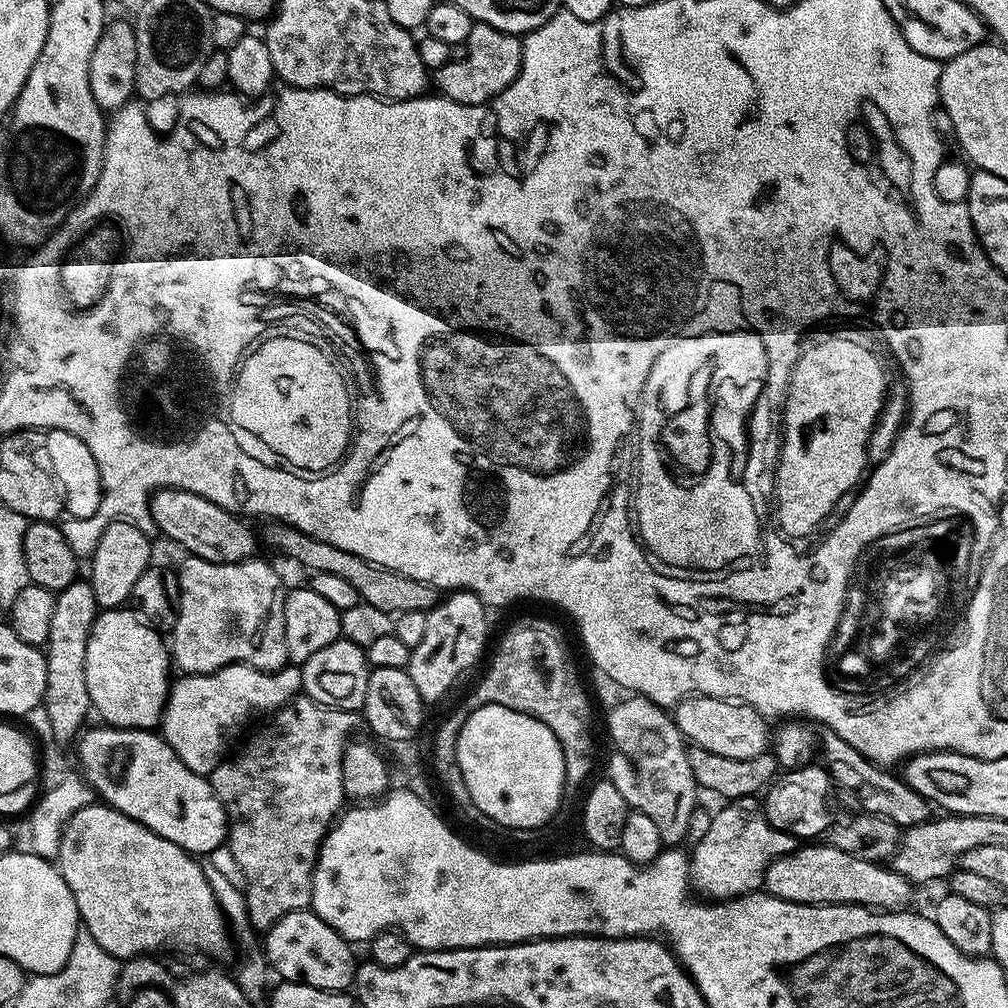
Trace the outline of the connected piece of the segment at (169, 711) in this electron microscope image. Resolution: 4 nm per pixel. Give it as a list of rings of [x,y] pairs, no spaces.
[[[231,664],[210,674],[184,674],[179,678],[177,684],[175,681],[171,685],[168,703],[164,705],[162,735],[180,761],[203,777],[229,755],[228,747],[251,720],[275,713],[277,708],[296,699],[302,688],[302,672],[296,666],[263,672],[249,664]]]

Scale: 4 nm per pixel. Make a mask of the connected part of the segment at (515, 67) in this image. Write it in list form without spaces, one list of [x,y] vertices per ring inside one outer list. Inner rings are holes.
[[[473,23],[463,52],[464,60],[453,58],[434,72],[435,91],[459,104],[484,104],[493,100],[514,82],[522,66],[521,37],[511,36],[489,24]]]

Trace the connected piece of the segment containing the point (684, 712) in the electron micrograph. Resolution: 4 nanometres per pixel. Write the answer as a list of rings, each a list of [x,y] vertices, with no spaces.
[[[690,694],[674,709],[674,719],[680,735],[689,745],[697,744],[710,754],[722,754],[722,758],[758,758],[769,751],[769,721],[756,708],[734,700],[720,700],[716,696]]]

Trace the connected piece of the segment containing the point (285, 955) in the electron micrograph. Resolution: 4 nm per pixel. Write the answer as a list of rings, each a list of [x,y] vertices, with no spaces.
[[[311,910],[291,912],[278,918],[278,922],[274,922],[274,926],[270,926],[263,933],[262,947],[269,969],[275,975],[277,972],[281,981],[289,980],[331,992],[348,992],[353,987],[358,967],[358,959],[356,960],[355,954],[352,953],[353,945],[345,940],[342,934],[338,934],[338,930],[331,928],[322,917]]]

